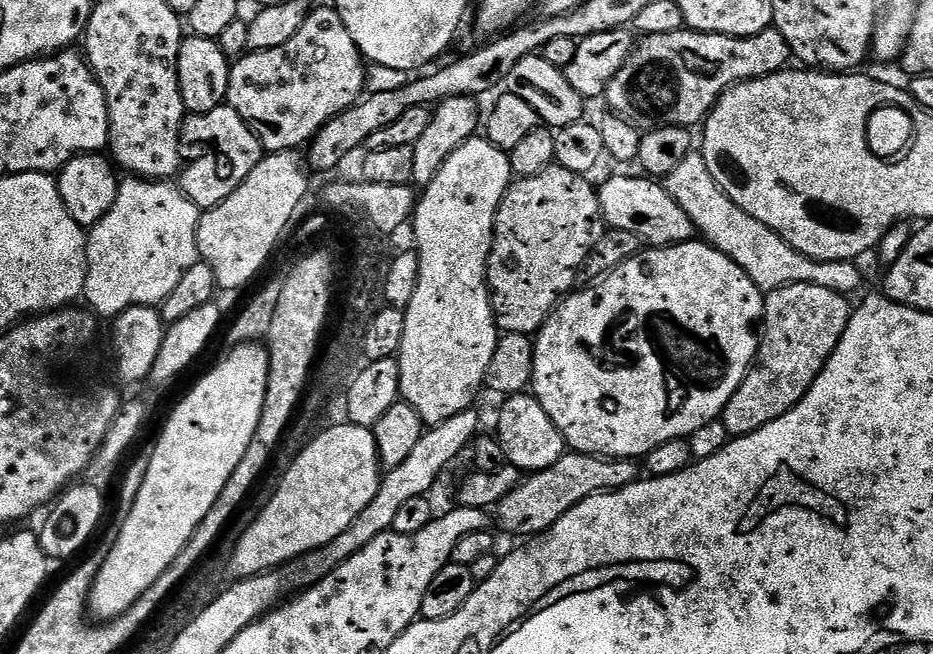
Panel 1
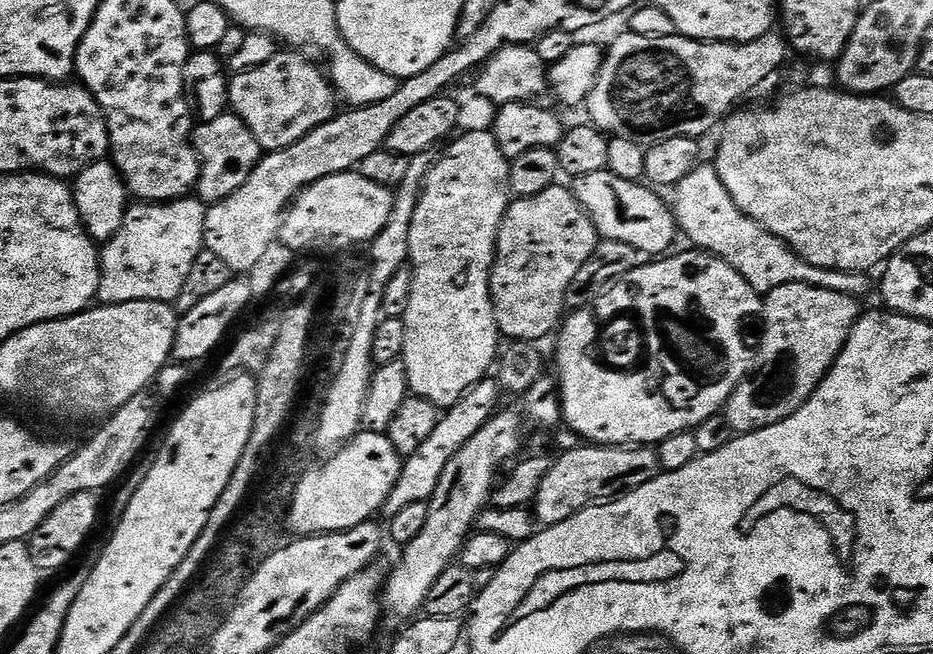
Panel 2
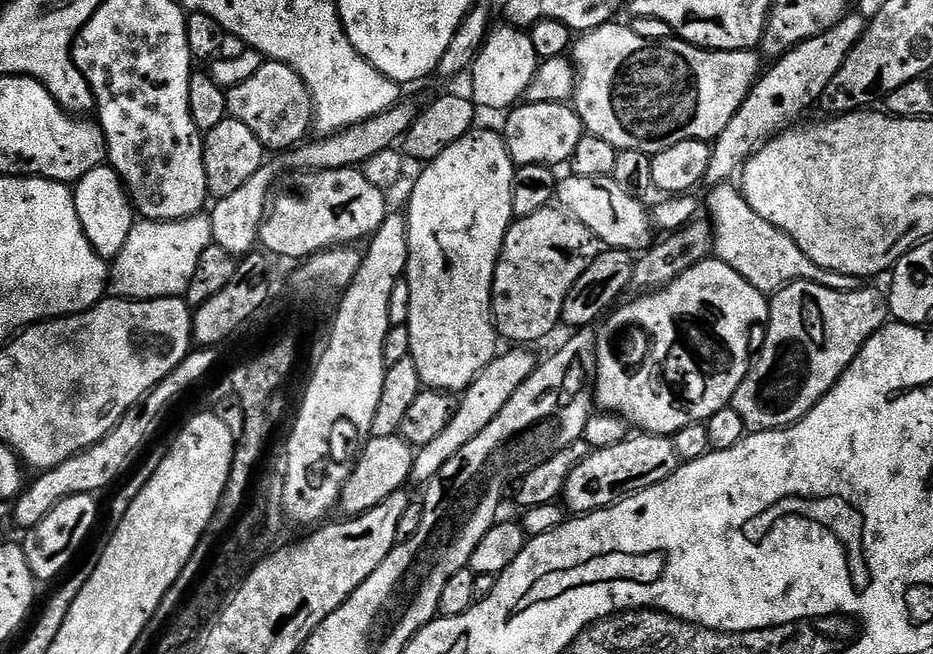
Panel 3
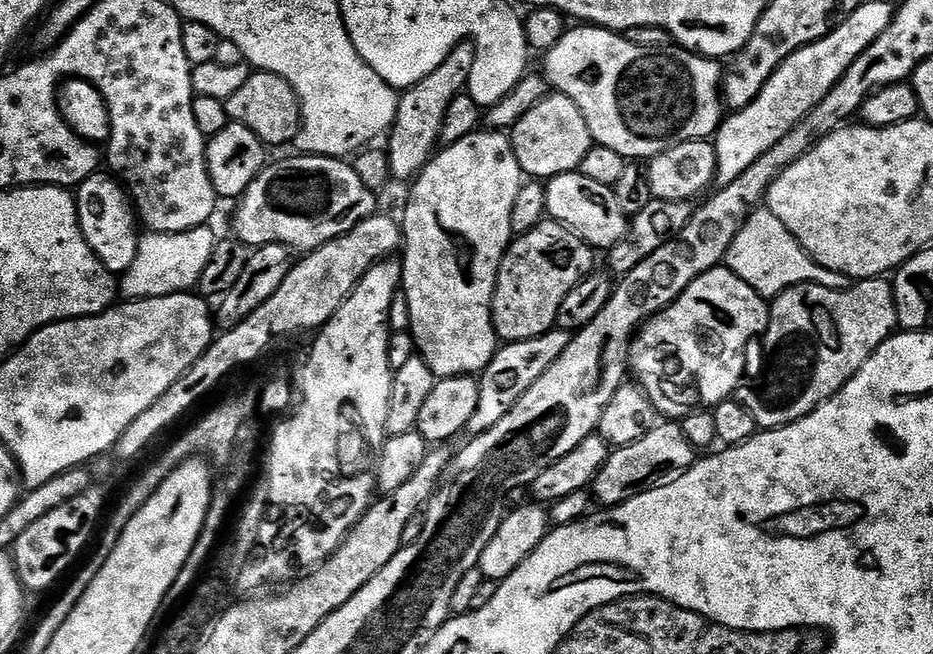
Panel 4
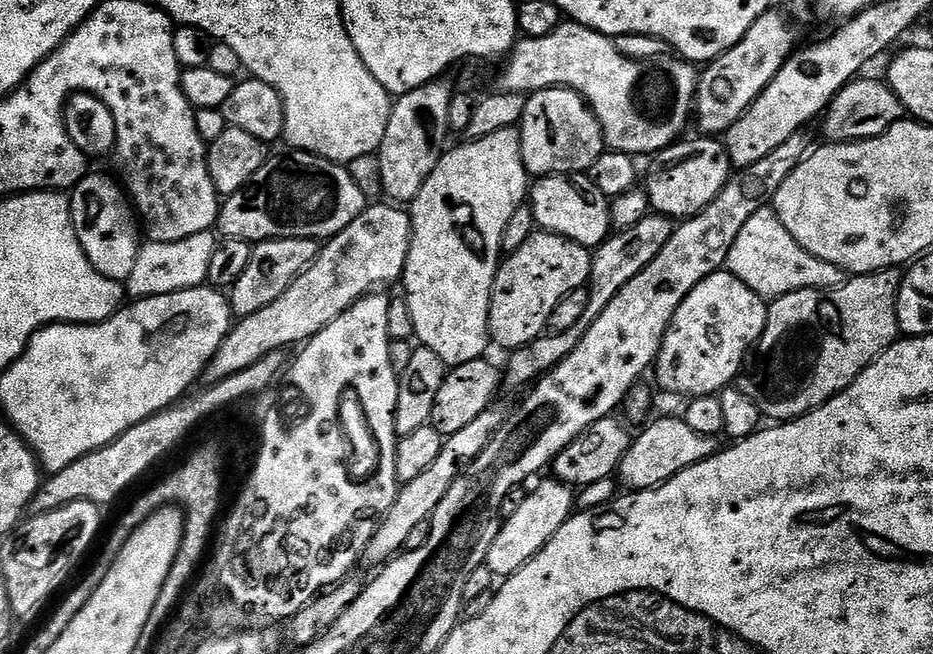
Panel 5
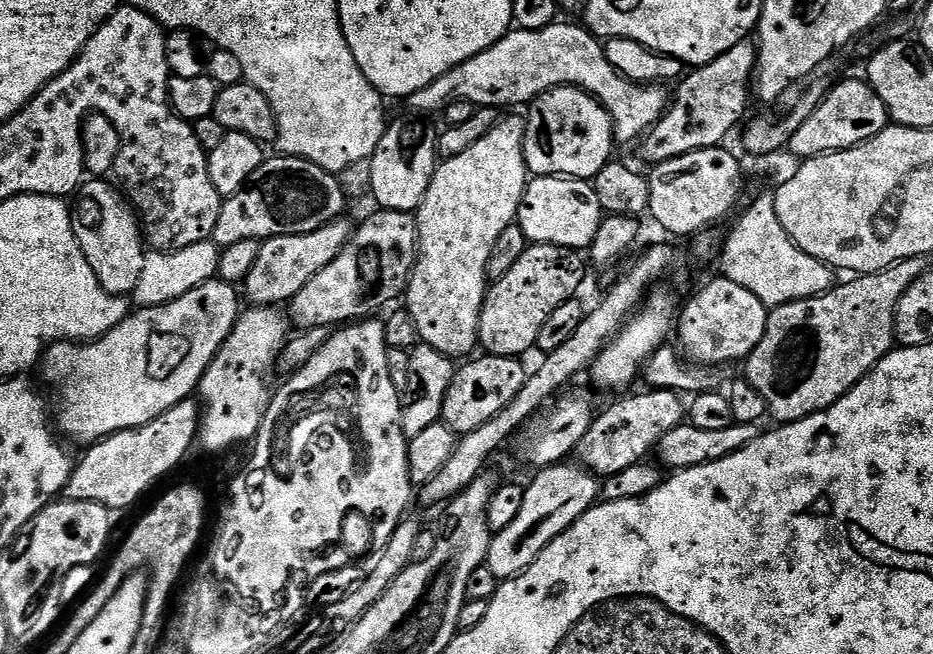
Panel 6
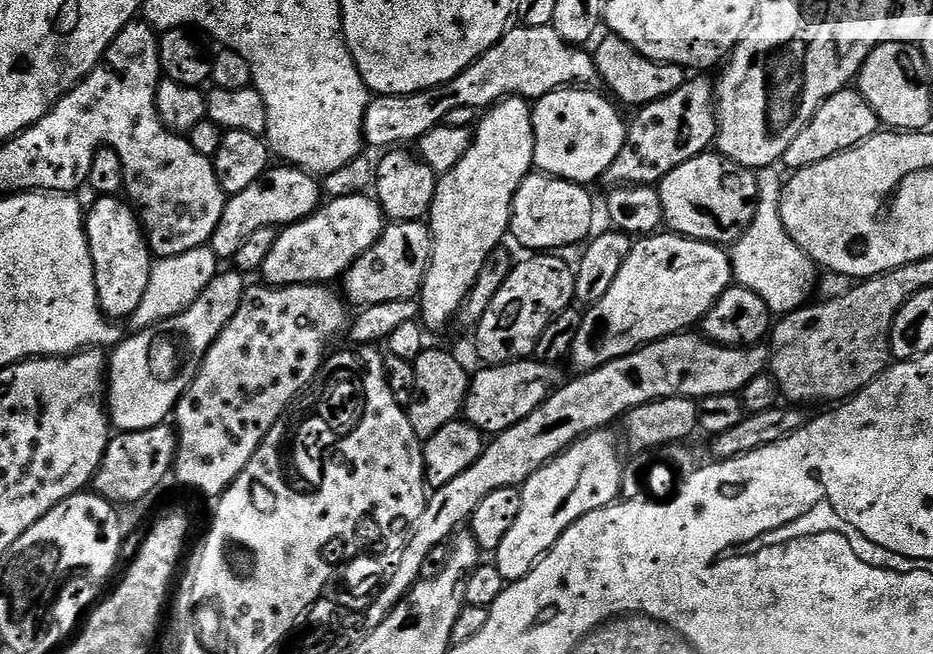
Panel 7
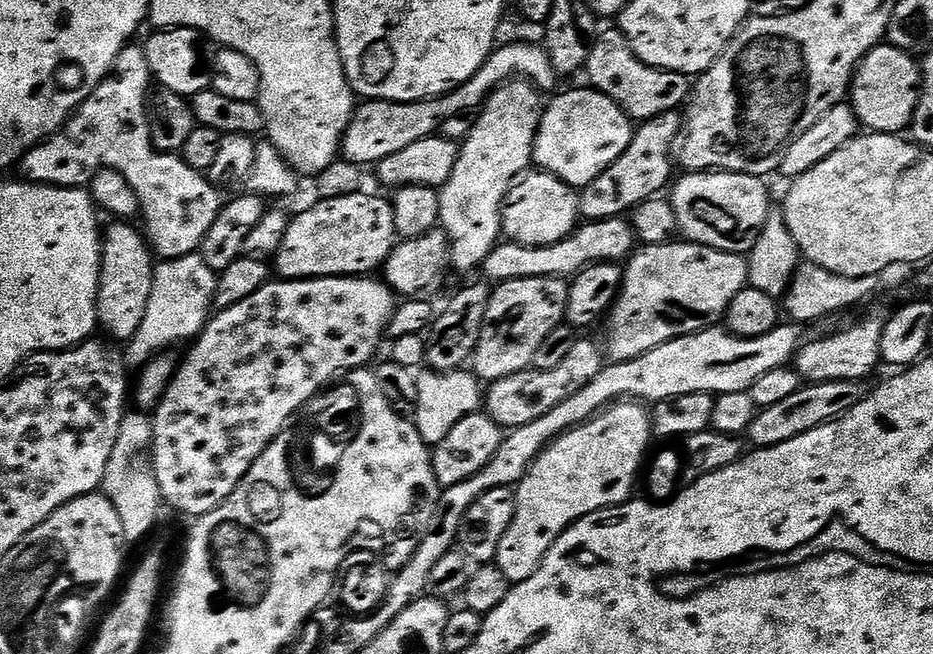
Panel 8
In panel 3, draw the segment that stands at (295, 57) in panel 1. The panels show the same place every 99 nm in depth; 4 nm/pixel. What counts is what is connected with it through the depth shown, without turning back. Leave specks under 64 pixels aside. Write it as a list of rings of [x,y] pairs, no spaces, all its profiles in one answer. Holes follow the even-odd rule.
[[[268,60],[254,74],[238,86],[227,89],[228,116],[242,122],[254,133],[254,138],[262,142],[269,153],[292,148],[313,127],[312,96],[308,93],[306,82],[290,66],[277,60]]]

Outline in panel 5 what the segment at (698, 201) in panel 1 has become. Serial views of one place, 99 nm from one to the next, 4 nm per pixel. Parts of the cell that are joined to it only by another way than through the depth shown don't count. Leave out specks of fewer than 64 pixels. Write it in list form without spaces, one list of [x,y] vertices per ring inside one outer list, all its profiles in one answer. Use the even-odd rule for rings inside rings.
[[[771,207],[758,210],[758,214],[742,226],[738,238],[734,238],[734,246],[730,246],[726,268],[734,278],[750,286],[754,294],[763,296],[768,302],[807,288],[837,288],[846,279],[846,274],[838,266],[822,262],[822,258],[814,258],[814,254],[805,250],[792,237],[790,230],[782,226]]]

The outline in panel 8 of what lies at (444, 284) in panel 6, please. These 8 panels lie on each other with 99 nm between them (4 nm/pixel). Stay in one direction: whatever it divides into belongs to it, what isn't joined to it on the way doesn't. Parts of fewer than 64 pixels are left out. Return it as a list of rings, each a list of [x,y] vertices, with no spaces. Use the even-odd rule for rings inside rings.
[[[523,78],[513,79],[496,89],[484,101],[475,117],[472,133],[460,144],[460,157],[454,166],[454,174],[439,189],[440,224],[452,244],[453,269],[468,272],[471,268],[479,269],[487,256],[492,253],[502,236],[500,214],[504,211],[504,199],[512,185],[517,183],[529,171],[533,163],[532,151],[536,145],[536,131],[540,129],[542,115],[541,93],[529,81]]]

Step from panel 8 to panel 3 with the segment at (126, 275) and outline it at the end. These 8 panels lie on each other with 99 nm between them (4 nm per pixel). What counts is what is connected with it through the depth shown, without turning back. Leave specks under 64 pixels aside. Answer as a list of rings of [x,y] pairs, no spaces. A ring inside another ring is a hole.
[[[101,166],[90,170],[74,184],[76,209],[78,218],[84,227],[90,246],[102,259],[109,262],[126,246],[126,238],[130,238],[130,230],[134,223],[133,201],[118,173],[111,166]]]

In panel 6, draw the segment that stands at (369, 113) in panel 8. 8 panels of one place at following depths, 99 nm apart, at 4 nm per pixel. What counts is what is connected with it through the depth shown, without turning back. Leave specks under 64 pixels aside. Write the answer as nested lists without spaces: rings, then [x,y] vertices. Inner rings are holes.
[[[557,22],[542,30],[512,30],[503,36],[494,46],[484,52],[479,52],[474,58],[454,66],[446,74],[442,74],[430,86],[422,86],[414,95],[407,97],[411,111],[416,114],[432,114],[428,112],[443,113],[445,106],[455,100],[465,100],[476,105],[477,108],[495,108],[503,110],[511,104],[531,105],[536,97],[548,92],[557,86],[575,86],[596,97],[600,104],[610,114],[612,131],[615,139],[639,141],[649,129],[655,126],[663,116],[665,108],[670,103],[669,93],[663,92],[660,84],[635,84],[628,80],[610,62],[604,53],[604,44],[588,31],[587,27],[576,24],[563,24]]]

